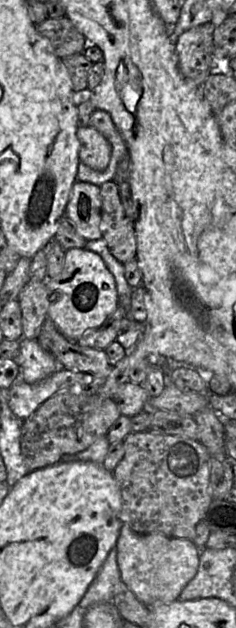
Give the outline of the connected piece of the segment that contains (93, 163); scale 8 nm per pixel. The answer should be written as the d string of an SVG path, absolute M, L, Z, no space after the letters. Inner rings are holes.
M89 125L79 126L76 135L80 143L79 160L94 170L105 170L111 158L110 142Z

